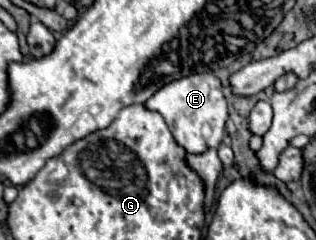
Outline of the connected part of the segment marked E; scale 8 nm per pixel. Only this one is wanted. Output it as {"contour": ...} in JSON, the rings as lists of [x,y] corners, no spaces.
{"contour":[[[192,74],[180,80],[174,80],[160,88],[146,104],[148,110],[158,112],[168,124],[172,136],[180,146],[184,146],[190,154],[206,152],[208,148],[216,148],[224,138],[224,126],[228,120],[226,98],[222,94],[220,80],[212,74]]]}

